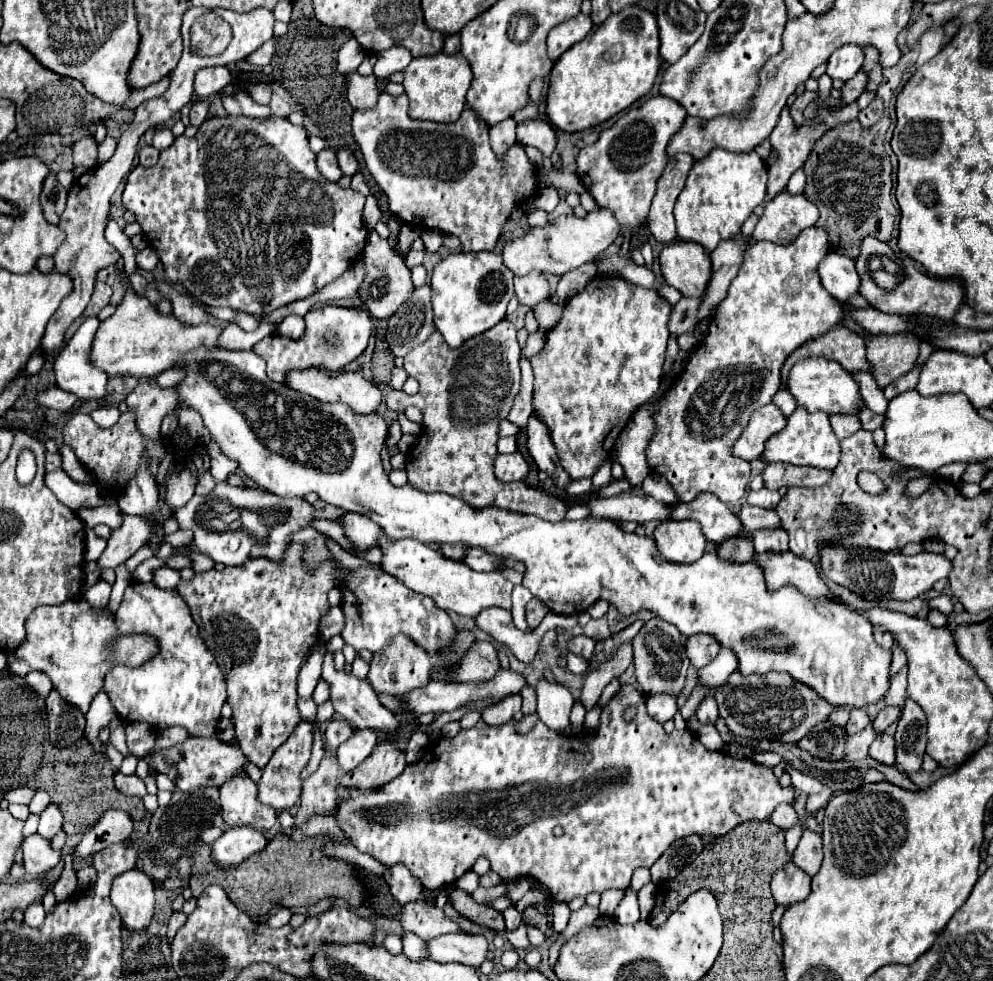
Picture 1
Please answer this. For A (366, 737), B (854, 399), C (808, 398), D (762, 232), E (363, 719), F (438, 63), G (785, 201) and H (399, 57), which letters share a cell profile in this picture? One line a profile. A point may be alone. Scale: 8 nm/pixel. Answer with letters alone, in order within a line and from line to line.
A
B C
D G
E
F
H

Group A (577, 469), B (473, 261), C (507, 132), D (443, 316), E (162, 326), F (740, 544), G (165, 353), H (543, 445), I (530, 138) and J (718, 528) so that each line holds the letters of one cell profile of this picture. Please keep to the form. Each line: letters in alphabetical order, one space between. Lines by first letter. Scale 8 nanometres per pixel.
A
B D
C
E G
F
H
I
J

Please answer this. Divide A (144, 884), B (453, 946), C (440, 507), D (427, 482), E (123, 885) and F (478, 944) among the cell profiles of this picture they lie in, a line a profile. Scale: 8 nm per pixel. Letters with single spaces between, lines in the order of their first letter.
A E
B F
C
D

